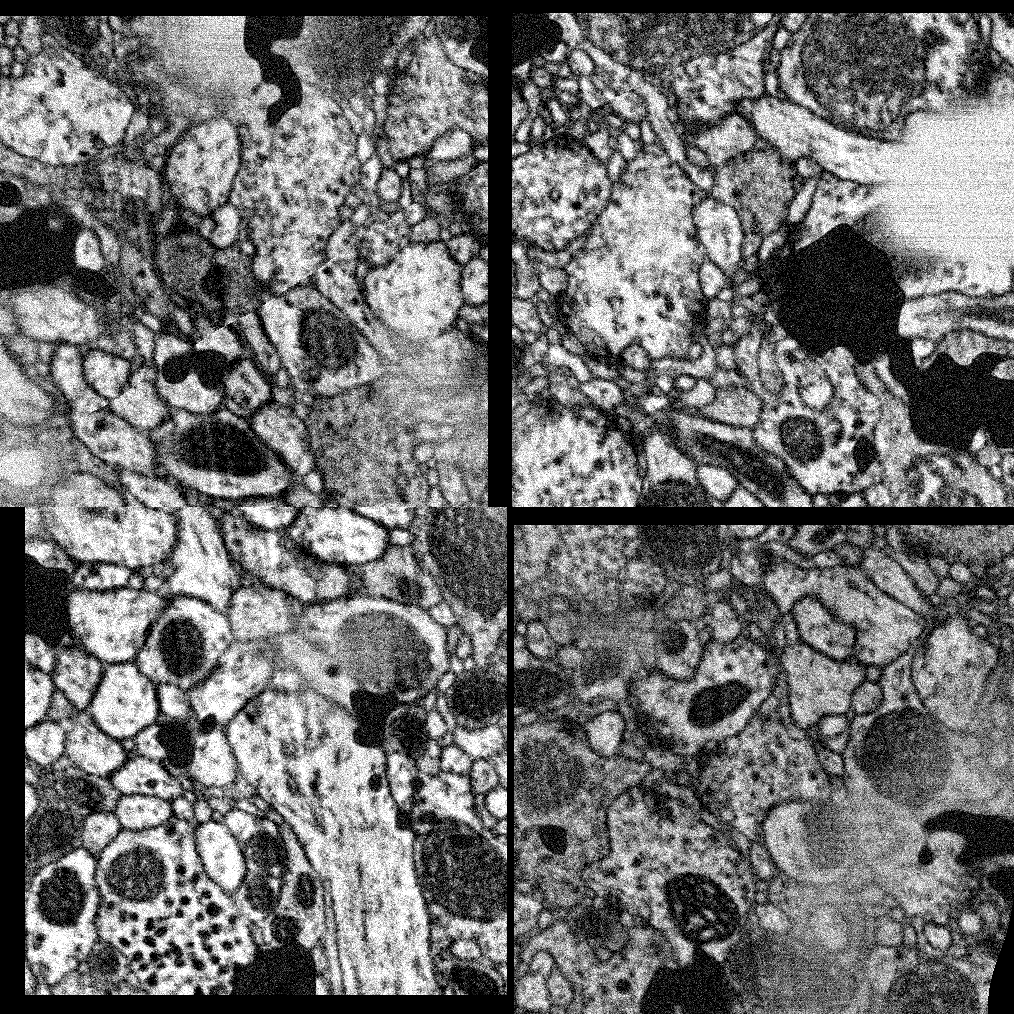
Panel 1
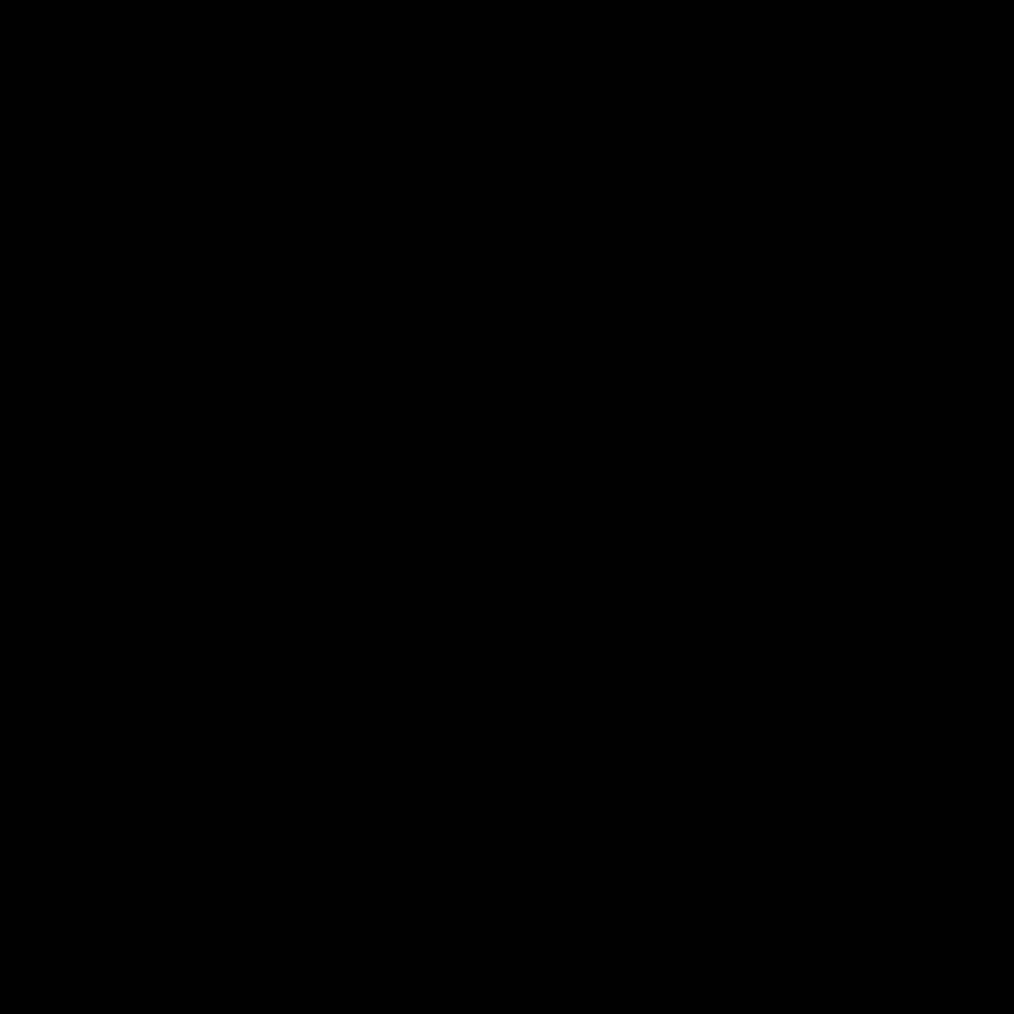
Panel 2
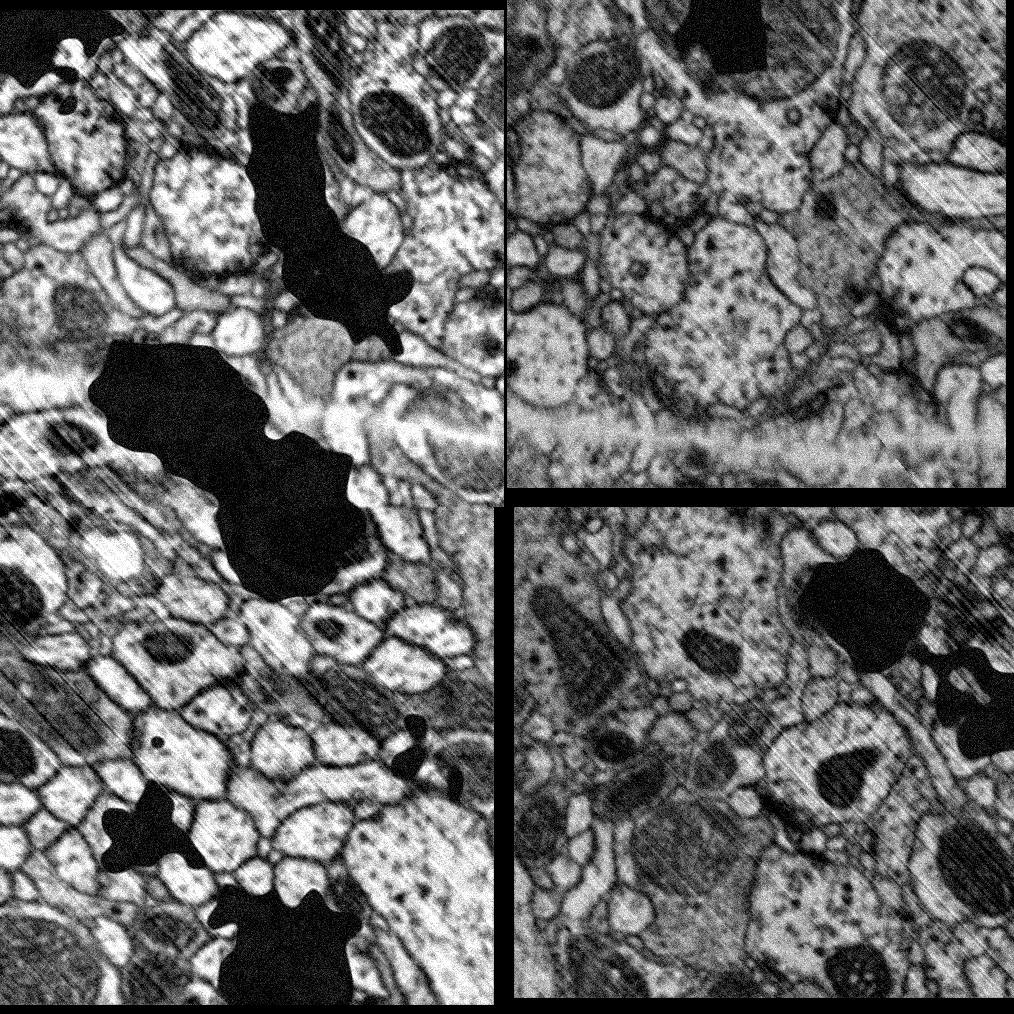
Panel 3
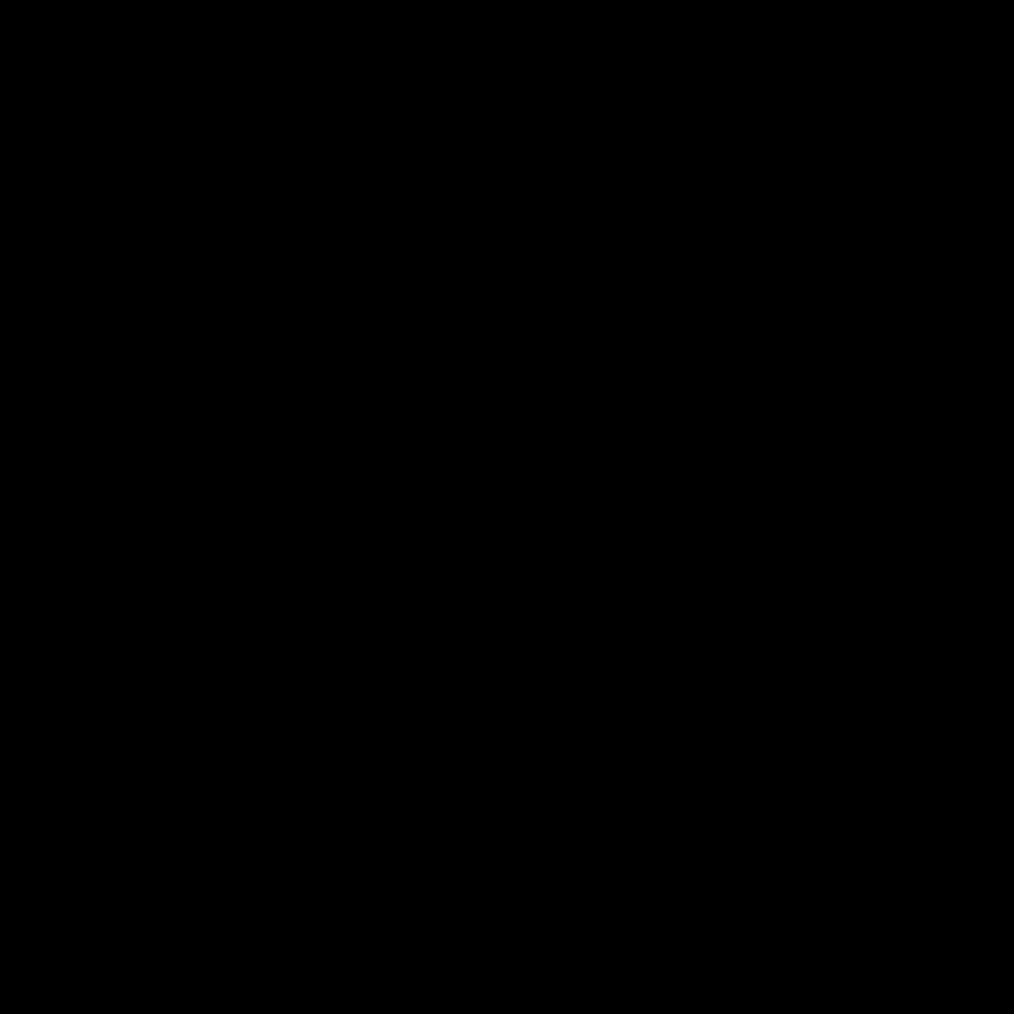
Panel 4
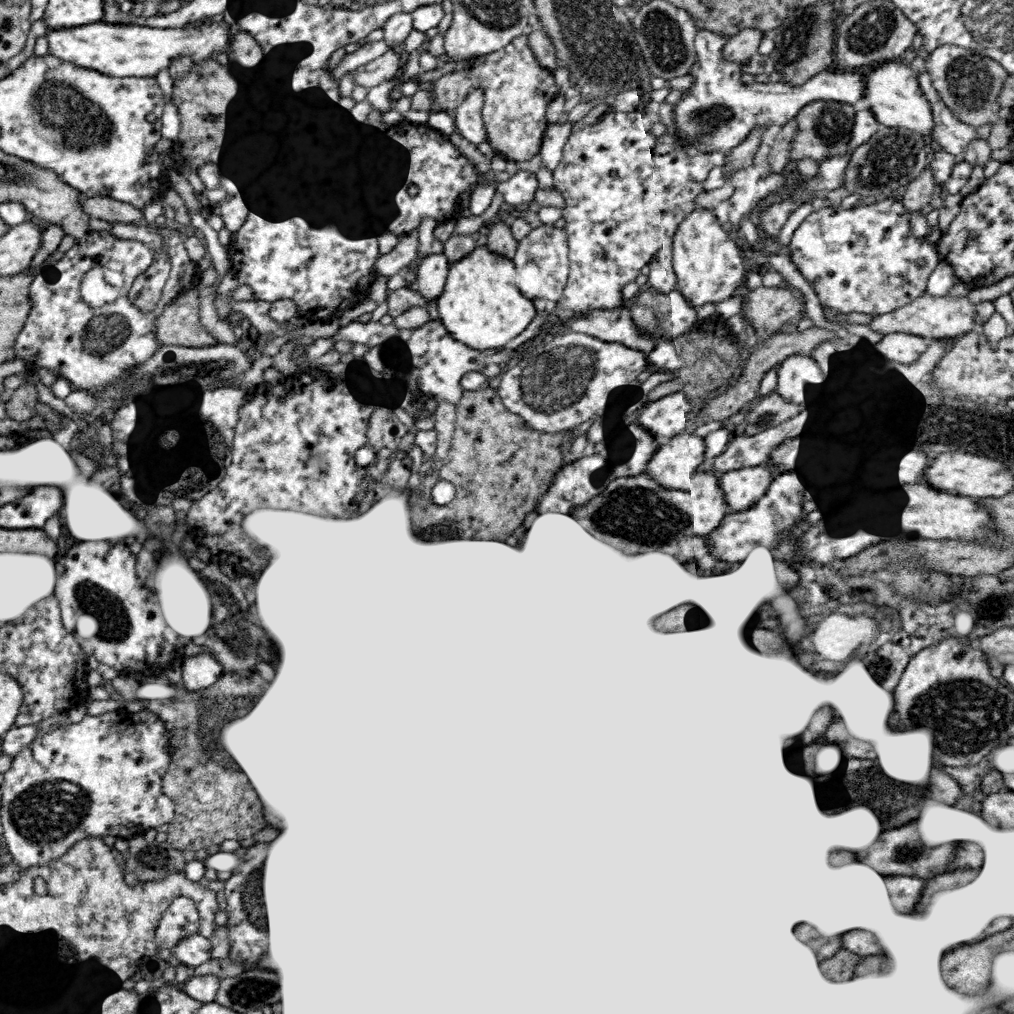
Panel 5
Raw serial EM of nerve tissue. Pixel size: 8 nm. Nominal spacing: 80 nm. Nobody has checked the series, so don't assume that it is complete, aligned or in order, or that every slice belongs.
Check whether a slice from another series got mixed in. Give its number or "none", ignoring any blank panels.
none

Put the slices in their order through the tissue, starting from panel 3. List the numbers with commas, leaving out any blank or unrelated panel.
3, 5, 1

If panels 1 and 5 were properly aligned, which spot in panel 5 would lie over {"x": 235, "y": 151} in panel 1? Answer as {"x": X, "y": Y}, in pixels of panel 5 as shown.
{"x": 683, "y": 243}

